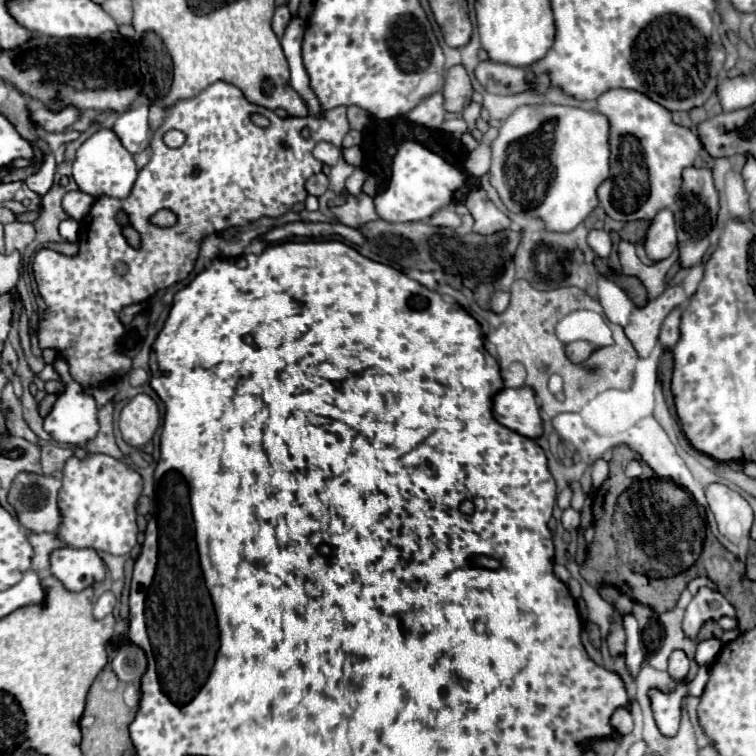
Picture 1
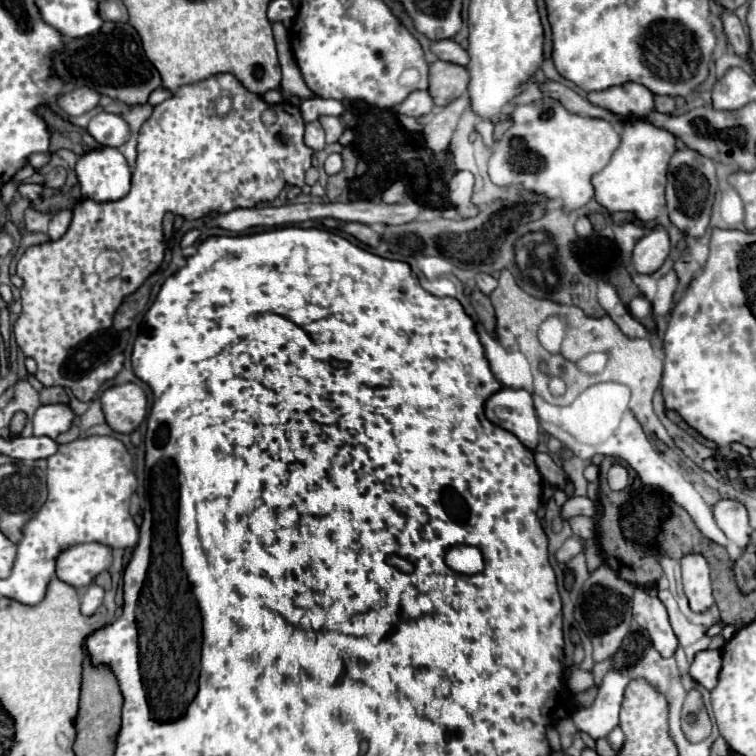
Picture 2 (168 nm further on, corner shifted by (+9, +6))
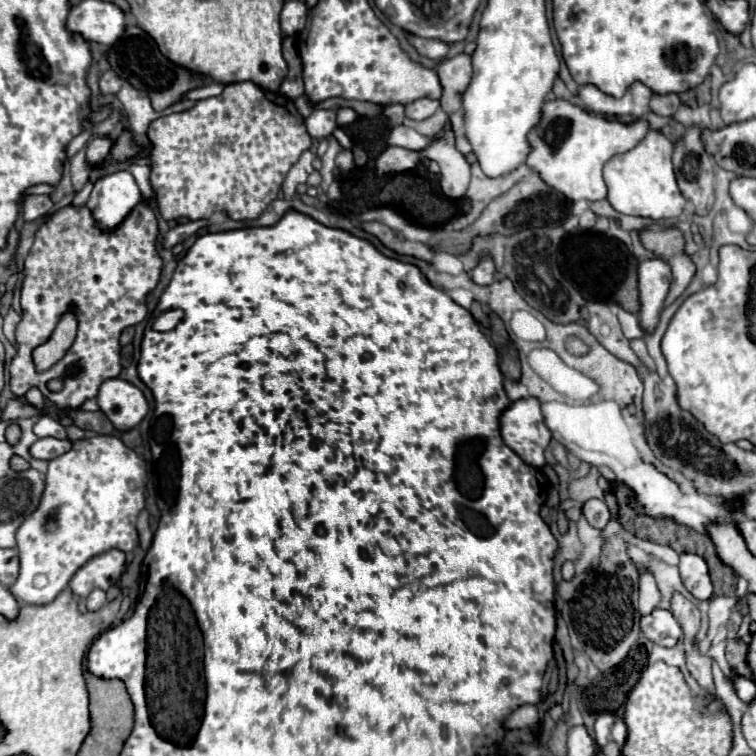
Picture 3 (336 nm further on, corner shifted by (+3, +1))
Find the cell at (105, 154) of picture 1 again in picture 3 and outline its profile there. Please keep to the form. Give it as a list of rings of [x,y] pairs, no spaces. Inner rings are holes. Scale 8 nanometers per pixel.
[[[121,170],[99,178],[85,206],[97,220],[95,222],[97,228],[113,232],[141,200],[143,196],[133,176]]]

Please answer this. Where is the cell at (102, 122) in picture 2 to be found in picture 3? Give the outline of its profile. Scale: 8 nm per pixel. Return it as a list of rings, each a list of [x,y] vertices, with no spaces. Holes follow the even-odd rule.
[[[95,138],[95,140],[91,140],[89,146],[87,146],[87,154],[85,154],[87,166],[97,166],[99,162],[103,162],[105,156],[109,154],[109,150],[111,150],[109,138]]]

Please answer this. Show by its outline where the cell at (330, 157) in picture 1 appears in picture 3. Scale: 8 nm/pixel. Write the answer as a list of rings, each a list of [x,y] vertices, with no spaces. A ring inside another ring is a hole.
[[[315,108],[311,112],[309,118],[305,118],[305,126],[307,126],[307,132],[311,134],[311,138],[327,138],[331,136],[331,132],[337,128],[337,114],[333,110],[321,110],[321,108]]]

